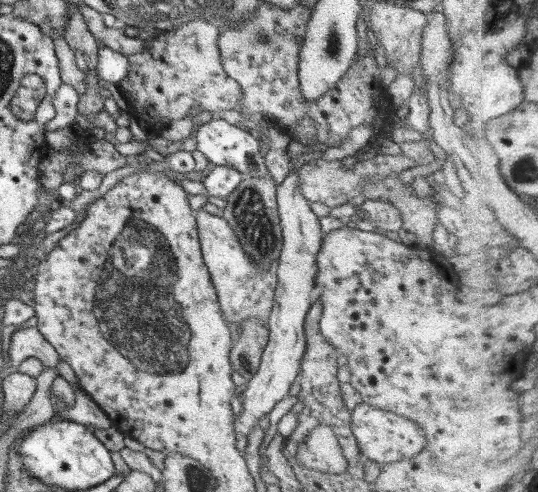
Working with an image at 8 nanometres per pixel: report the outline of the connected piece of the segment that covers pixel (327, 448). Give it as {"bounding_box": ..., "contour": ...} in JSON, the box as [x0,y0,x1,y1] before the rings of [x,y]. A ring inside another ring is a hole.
{"bounding_box":[295,425,347,473],"contour":[[[318,425],[298,443],[295,459],[304,467],[322,472],[342,473],[347,462],[340,445],[326,425]]]}

